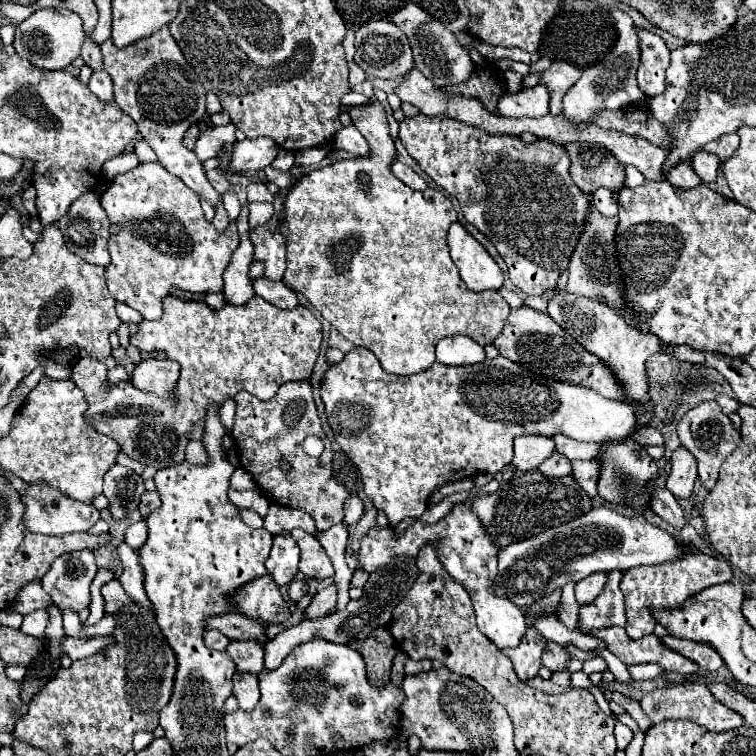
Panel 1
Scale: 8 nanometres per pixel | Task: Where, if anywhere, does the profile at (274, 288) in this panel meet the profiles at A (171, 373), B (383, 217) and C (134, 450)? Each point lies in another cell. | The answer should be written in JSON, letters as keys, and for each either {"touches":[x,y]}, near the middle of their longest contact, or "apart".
{"A":"apart","B":{"touches":[288,286]},"C":{"touches":[275,305]}}

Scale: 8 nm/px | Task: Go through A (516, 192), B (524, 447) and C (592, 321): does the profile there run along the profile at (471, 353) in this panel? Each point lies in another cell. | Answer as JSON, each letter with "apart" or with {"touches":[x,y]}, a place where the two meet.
{"A":"apart","B":"apart","C":"apart"}

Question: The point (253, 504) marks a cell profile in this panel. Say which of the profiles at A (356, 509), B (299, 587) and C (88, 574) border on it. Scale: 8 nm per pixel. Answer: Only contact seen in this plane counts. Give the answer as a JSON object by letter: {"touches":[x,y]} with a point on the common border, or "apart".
{"A":"apart","B":"apart","C":"apart"}

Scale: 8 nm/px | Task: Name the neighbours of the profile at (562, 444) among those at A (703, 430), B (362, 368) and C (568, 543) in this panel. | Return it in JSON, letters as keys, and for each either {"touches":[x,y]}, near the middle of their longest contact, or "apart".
{"A":"apart","B":{"touches":[576,439]},"C":"apart"}

